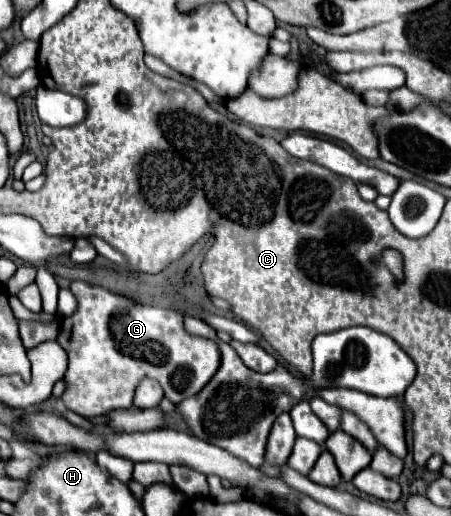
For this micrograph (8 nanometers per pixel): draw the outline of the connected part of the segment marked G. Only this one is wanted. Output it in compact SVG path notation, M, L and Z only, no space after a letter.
M83 280L71 282L71 292L79 300L79 310L73 316L65 318L65 320L73 322L69 340L65 342L65 320L63 320L61 334L59 334L57 342L69 354L69 368L65 374L67 390L61 396L61 400L67 408L75 410L77 414L81 414L85 418L93 418L93 416L103 416L111 410L129 408L133 404L135 386L139 384L139 380L143 376L151 376L151 378L159 380L165 396L173 404L179 404L185 398L197 394L203 388L203 384L207 384L211 380L211 376L215 374L215 370L219 366L217 344L213 340L189 334L183 326L181 312L171 310L171 308L145 306L145 304L139 304L139 302L127 298L127 296L113 294L101 286L93 286L93 284L83 282Z

